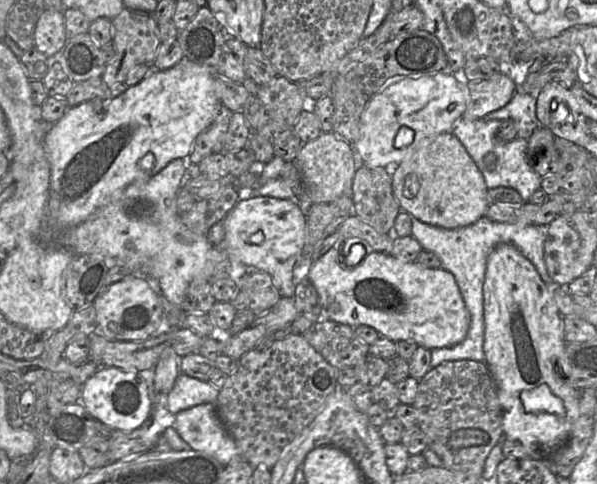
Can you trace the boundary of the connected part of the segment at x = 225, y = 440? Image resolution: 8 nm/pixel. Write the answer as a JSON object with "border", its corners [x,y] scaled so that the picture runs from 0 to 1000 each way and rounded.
{"border":[[[335,835],[293,860],[291,886],[320,930],[340,934],[375,963],[405,948],[392,909],[369,872],[360,835]]]}

